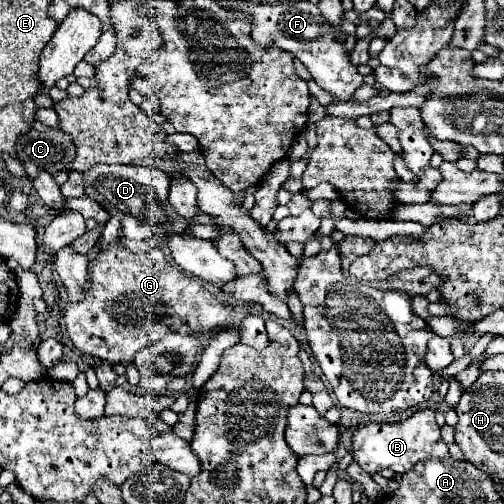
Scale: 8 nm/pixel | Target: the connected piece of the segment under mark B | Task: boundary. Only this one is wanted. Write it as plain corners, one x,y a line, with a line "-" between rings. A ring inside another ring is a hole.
418,410
414,416
400,424
364,424
354,432
354,458
364,462
368,474
376,474
382,468
394,472
408,472
416,462
426,458
448,458
448,446
440,438
440,426
434,420
434,410

